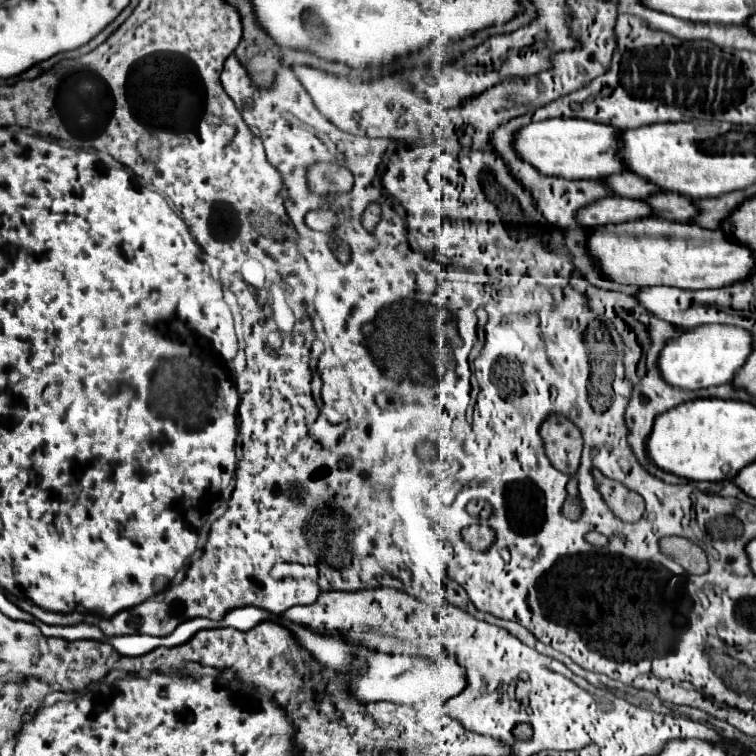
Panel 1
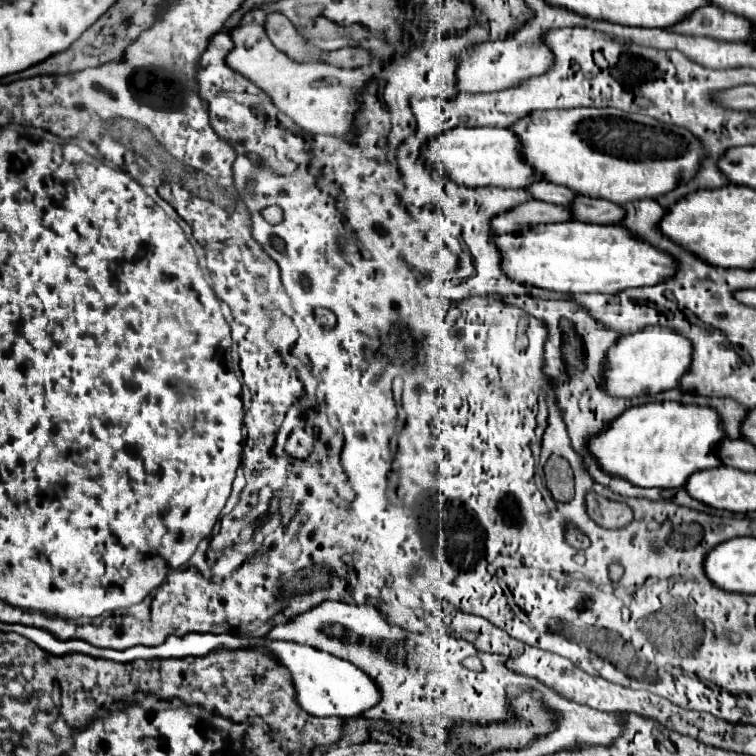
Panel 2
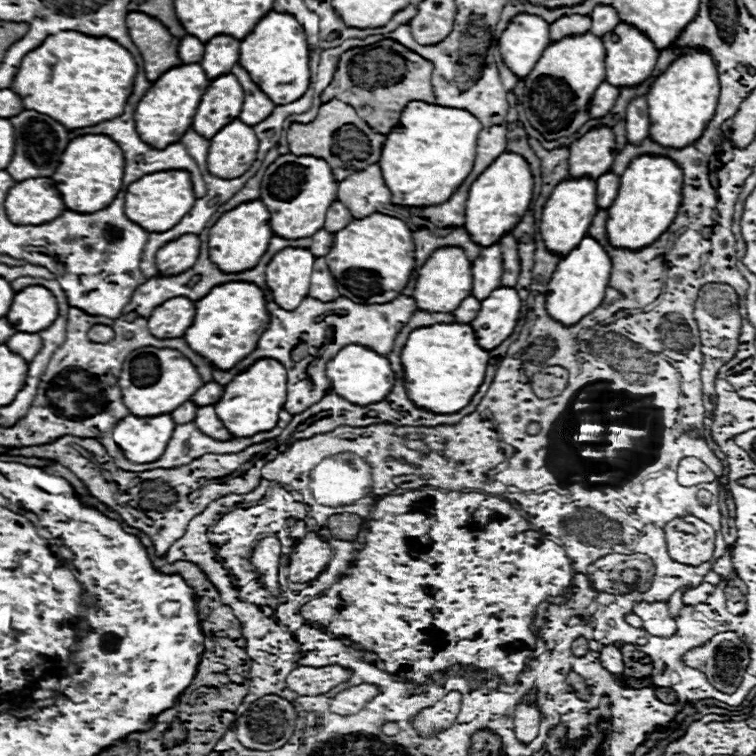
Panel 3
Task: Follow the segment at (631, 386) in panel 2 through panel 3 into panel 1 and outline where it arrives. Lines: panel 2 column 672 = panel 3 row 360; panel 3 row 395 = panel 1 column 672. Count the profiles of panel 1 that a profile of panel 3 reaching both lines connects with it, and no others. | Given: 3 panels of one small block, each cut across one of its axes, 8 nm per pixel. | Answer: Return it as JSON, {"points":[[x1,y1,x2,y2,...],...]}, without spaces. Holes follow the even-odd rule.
{"points":[[706,324,670,338,660,352,656,362,662,380,674,388,682,390,702,390,710,386,728,384,734,372,746,362,750,354,750,334,736,326,724,324]]}

